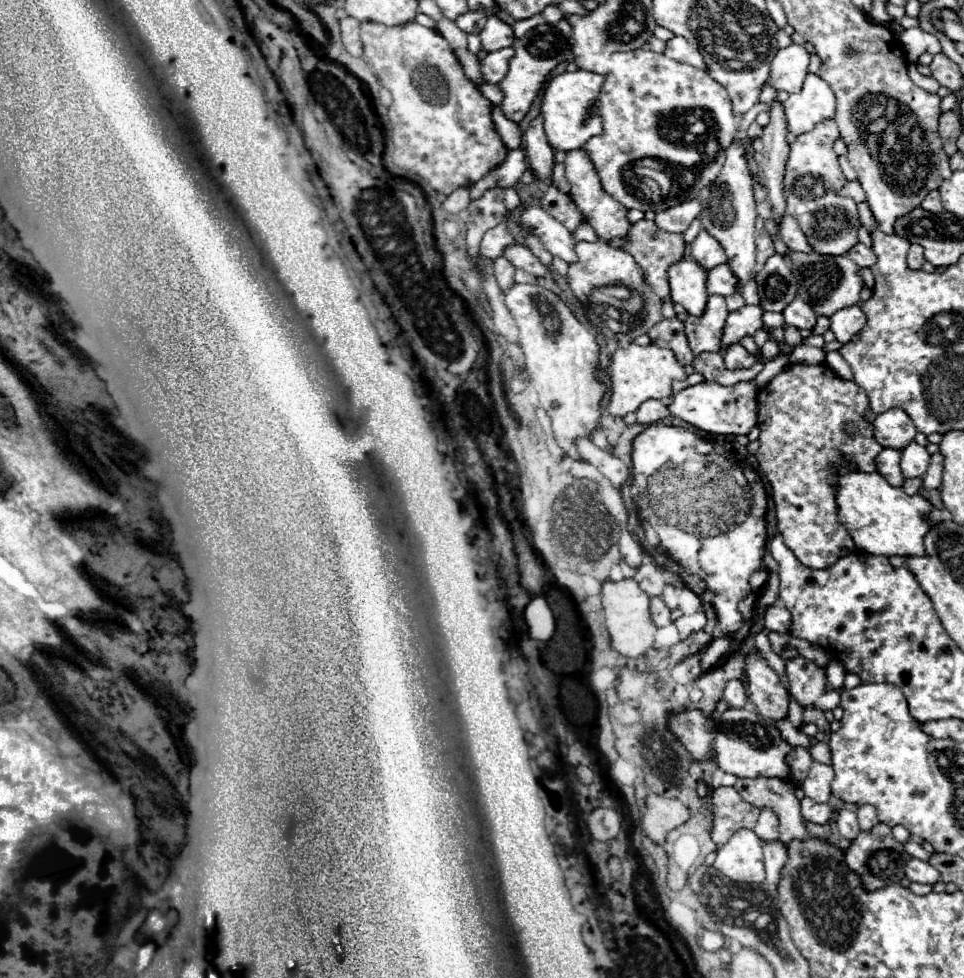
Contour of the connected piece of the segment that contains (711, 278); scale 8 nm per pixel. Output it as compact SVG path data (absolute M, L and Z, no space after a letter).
M728 264L714 266L706 270L706 290L710 294L720 294L720 296L730 296L736 292L736 276L732 274Z

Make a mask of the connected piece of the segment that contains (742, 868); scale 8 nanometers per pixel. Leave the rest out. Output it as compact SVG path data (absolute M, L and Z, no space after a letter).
M738 830L716 852L714 868L740 884L760 884L766 878L762 862L762 842L752 830Z

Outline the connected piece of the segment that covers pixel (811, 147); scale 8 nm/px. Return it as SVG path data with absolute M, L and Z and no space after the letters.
M824 120L810 132L800 134L790 146L790 158L786 162L784 176L784 196L788 202L786 212L798 220L802 232L808 236L808 242L816 252L832 256L846 254L858 242L856 230L860 226L856 202L848 196L842 196L840 192L846 184L846 178L832 148L838 136L840 134L834 120Z

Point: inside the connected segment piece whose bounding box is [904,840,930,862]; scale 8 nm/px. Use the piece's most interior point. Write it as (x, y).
(912, 848)

